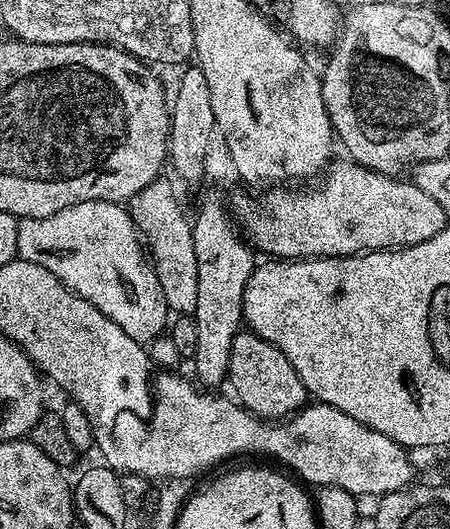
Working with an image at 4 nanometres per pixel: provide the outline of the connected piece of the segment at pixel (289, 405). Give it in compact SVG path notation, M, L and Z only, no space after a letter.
M247 329L238 332L234 337L234 345L230 345L227 382L232 383L231 394L240 406L257 419L265 421L283 421L295 415L310 399L294 365L286 361L277 347L270 345L265 339L259 339L253 331Z

